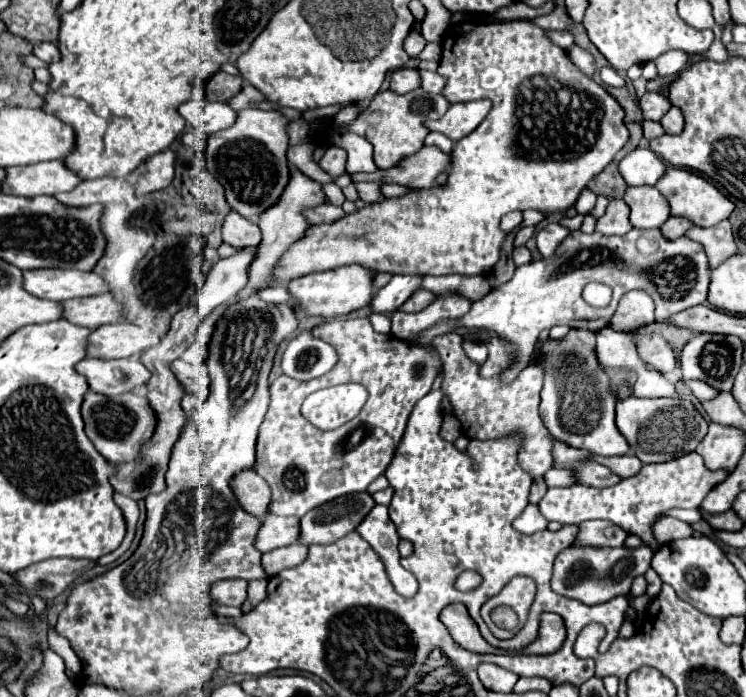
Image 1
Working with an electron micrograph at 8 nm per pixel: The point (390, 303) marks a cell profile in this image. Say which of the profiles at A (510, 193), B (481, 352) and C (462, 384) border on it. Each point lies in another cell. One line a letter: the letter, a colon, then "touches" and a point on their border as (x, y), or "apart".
A: touches (410, 274)
B: apart
C: apart

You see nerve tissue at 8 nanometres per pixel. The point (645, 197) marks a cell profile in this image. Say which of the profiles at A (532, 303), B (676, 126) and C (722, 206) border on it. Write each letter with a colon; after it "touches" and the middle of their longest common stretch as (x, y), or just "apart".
A: touches (646, 228)
B: apart
C: touches (665, 199)

